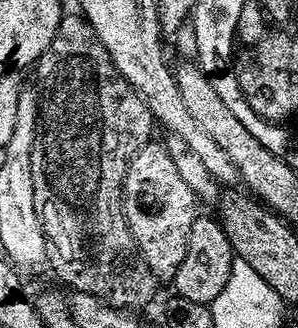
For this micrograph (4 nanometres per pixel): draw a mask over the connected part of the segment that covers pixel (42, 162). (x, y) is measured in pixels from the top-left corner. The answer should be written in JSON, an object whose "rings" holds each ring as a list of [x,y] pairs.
{"rings":[[[64,16],[59,29],[53,35],[49,47],[39,57],[33,72],[39,80],[37,92],[39,94],[39,128],[35,131],[35,146],[33,147],[33,191],[35,192],[35,203],[39,206],[39,220],[43,223],[43,232],[47,234],[47,240],[53,252],[49,257],[50,268],[55,268],[55,273],[67,285],[72,285],[72,290],[80,293],[88,293],[114,307],[114,309],[125,309],[128,311],[140,311],[155,297],[157,282],[153,271],[145,263],[137,243],[127,226],[127,216],[123,213],[123,180],[127,174],[129,163],[135,157],[135,152],[143,148],[148,141],[152,140],[151,125],[153,118],[149,107],[143,102],[143,98],[136,93],[134,87],[117,71],[113,59],[109,59],[109,51],[97,39],[97,35],[91,30],[90,23],[82,16]]]}

